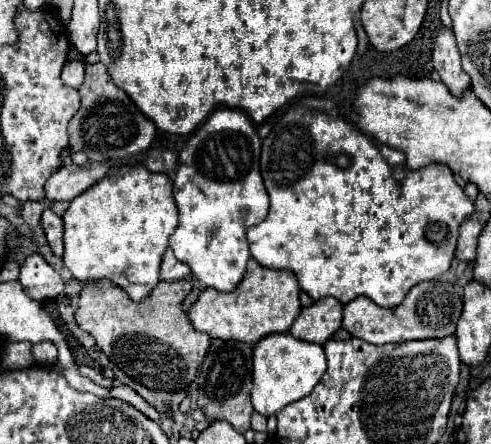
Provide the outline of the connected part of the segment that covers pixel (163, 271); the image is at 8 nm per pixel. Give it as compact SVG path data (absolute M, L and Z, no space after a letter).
M168 248L166 254L164 254L164 258L162 258L162 266L160 266L160 280L166 280L166 282L186 280L186 278L190 278L190 274L192 274L190 268L184 262L180 262L172 254L172 250Z

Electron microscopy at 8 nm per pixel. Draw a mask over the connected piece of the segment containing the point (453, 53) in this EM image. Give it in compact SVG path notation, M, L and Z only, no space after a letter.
M442 26L434 38L432 64L440 74L440 80L448 86L448 90L454 96L460 96L466 88L470 88L470 78L466 76L466 72L462 72L460 66L460 54L456 48L454 34L446 26Z

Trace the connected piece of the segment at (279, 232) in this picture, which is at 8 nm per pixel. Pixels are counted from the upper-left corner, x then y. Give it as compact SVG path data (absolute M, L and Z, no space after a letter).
M294 106L290 108L272 128L272 132L264 138L262 142L262 156L260 156L260 168L262 168L262 178L270 196L270 210L268 216L246 230L248 244L250 244L250 254L258 260L258 264L274 270L290 270L296 274L300 288L312 298L320 300L326 296L334 296L342 304L348 304L350 300L358 296L368 296L382 308L394 308L398 306L408 290L424 280L434 280L440 274L444 274L454 258L454 248L456 248L456 238L458 238L458 226L470 212L474 212L474 202L464 194L464 190L454 182L454 176L446 164L428 164L420 170L410 170L406 168L404 154L380 144L378 140L358 132L352 124L348 124L344 118L332 118L326 112L318 112L306 106Z

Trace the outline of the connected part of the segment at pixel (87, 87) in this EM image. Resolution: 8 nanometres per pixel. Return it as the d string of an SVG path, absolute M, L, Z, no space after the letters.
M96 62L96 64L84 64L86 76L82 86L78 88L80 92L80 108L72 116L70 126L68 126L68 136L70 136L70 152L84 152L90 162L118 162L118 160L128 160L144 150L150 148L152 140L156 138L156 126L152 120L148 120L138 106L122 92L114 80L110 78L110 72L106 64Z

